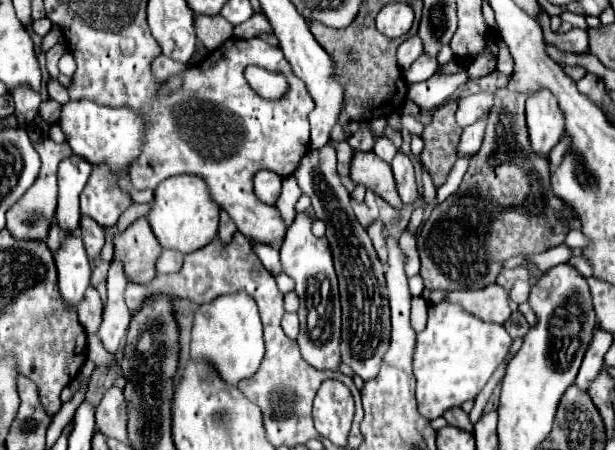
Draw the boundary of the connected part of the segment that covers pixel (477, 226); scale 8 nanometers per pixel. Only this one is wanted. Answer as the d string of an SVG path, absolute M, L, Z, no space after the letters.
M499 88L495 106L489 114L485 138L475 156L469 160L469 170L455 194L443 204L435 206L429 220L417 234L417 250L421 258L421 276L425 288L431 290L461 290L461 288L485 288L495 282L501 272L501 262L515 254L541 254L553 246L563 244L567 228L557 220L555 212L563 208L563 200L557 198L549 184L549 162L547 158L535 156L529 150L527 126L525 126L525 96L511 94L507 88Z

